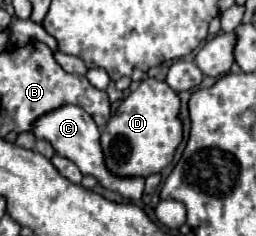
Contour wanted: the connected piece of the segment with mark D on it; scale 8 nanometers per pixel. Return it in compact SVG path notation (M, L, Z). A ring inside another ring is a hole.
M144 78L140 86L120 102L100 136L108 170L120 178L146 178L162 172L172 162L174 150L182 142L178 110L180 98L164 80Z

